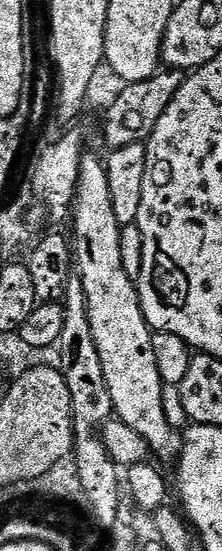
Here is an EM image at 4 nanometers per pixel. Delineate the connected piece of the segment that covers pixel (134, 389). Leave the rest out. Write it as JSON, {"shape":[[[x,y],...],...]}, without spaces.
{"shape":[[[91,153],[84,154],[81,161],[81,173],[75,190],[73,204],[73,220],[75,219],[75,239],[73,235],[73,263],[81,277],[81,285],[85,285],[85,301],[89,309],[89,325],[93,325],[93,341],[97,341],[97,357],[101,357],[101,369],[105,369],[105,385],[109,385],[109,397],[113,397],[114,418],[121,420],[133,433],[141,433],[148,448],[161,459],[178,460],[181,450],[182,436],[169,425],[169,417],[165,413],[161,373],[157,373],[157,357],[153,357],[152,330],[145,321],[143,310],[139,304],[139,288],[136,280],[125,273],[125,265],[121,265],[121,228],[113,213],[113,201],[109,197],[109,177],[102,158]]]}

